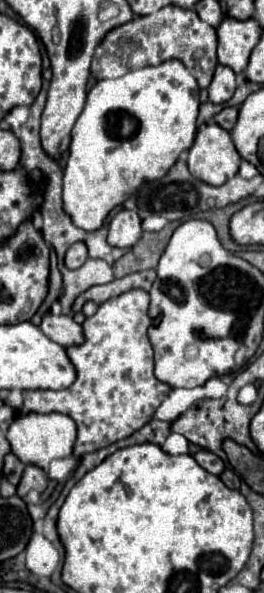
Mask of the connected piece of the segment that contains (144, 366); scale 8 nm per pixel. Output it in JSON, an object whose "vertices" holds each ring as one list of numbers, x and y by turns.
{"vertices":[[142,288,102,302,96,314,88,316,82,324,84,342,66,348,66,354,76,368,74,384,64,390,24,390,24,402,18,408,18,414,68,414,78,428,74,444,76,458,128,438,150,422,172,388,154,376,152,346,146,336,148,328,154,324,148,316,148,304,150,294]]}

